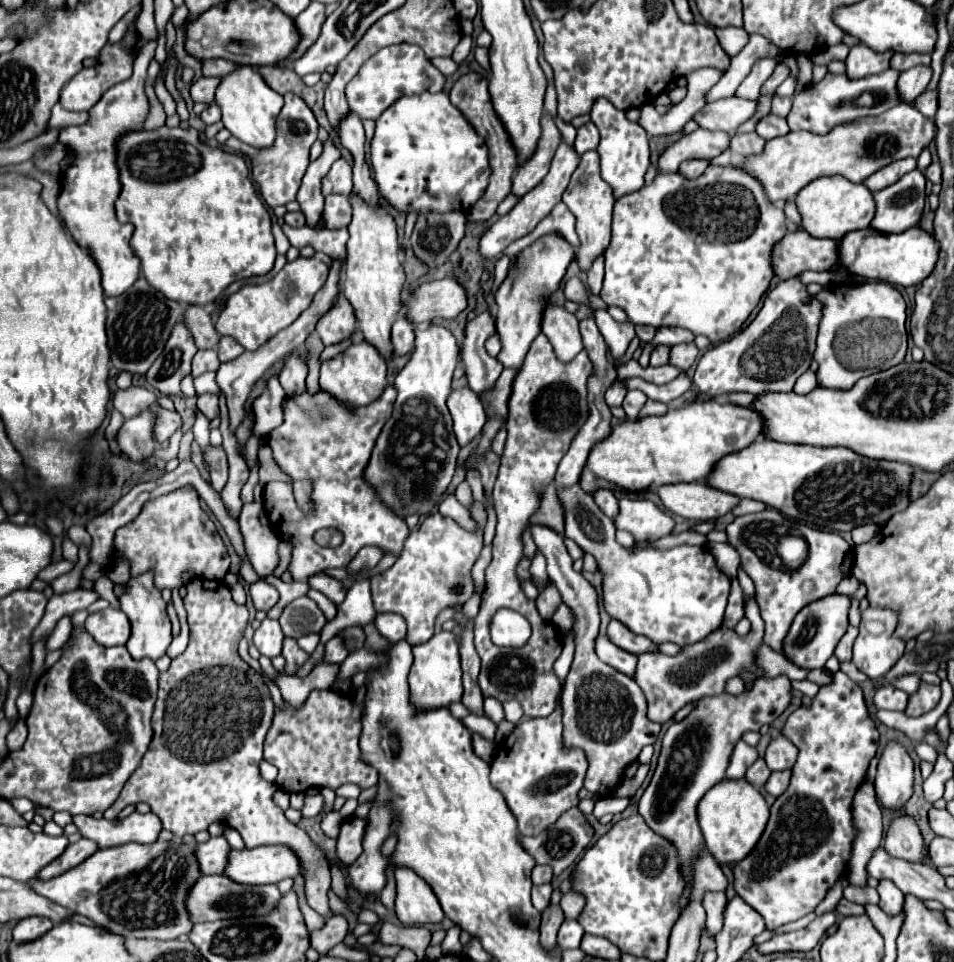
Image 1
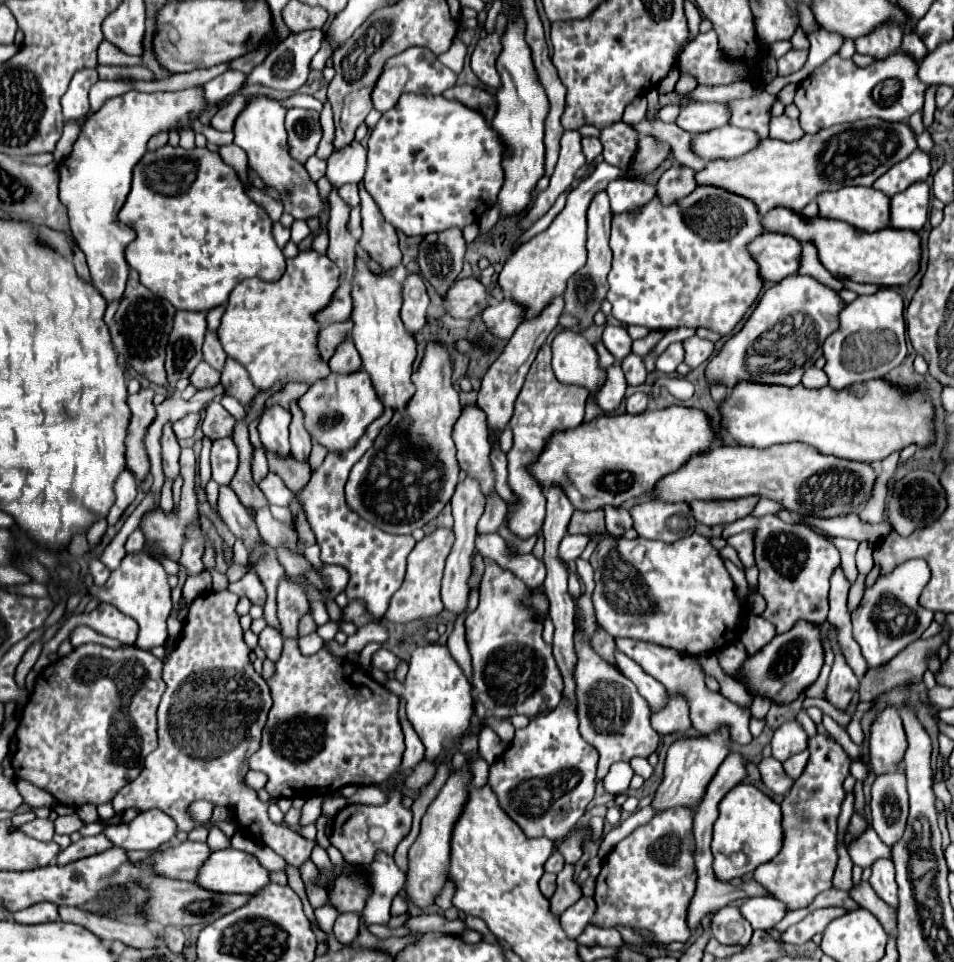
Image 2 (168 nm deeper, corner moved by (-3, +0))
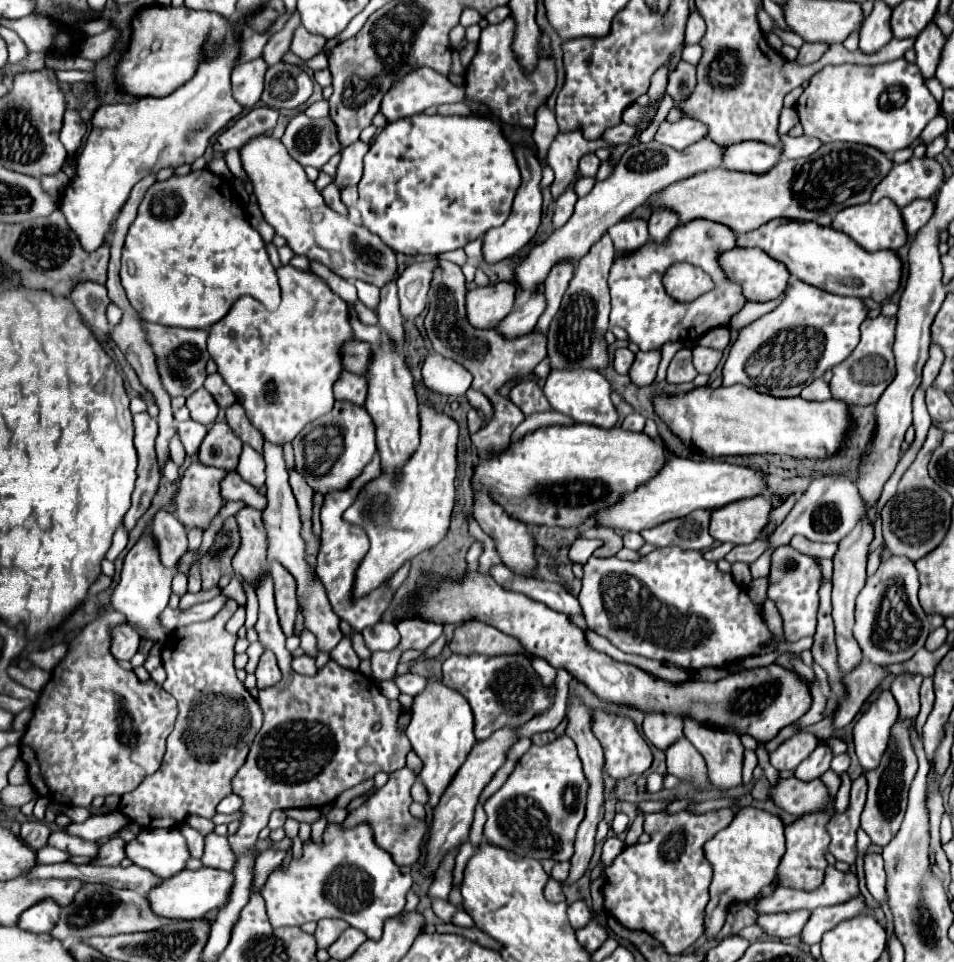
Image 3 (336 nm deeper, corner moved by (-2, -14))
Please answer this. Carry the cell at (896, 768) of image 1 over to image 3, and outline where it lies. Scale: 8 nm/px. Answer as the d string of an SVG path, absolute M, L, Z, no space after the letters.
M883 690L879 698L867 708L867 712L861 714L861 718L855 722L855 754L865 770L871 770L879 764L883 748L887 746L891 724L897 720L897 716L899 708L893 694L889 690Z

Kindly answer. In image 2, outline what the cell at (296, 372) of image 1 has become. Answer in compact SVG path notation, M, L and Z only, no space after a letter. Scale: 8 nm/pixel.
M298 400L290 402L290 412L292 412L292 424L290 424L292 454L294 454L294 458L306 462L308 454L310 454L310 434L304 428L304 412L298 406Z

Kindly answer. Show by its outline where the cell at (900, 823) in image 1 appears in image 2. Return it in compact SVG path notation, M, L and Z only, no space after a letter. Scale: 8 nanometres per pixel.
M900 768L898 772L878 776L872 786L872 828L886 846L894 846L904 830L908 818L908 792L906 776Z

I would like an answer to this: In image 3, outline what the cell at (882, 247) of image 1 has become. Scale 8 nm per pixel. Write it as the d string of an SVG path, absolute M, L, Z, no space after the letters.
M775 218L753 232L737 236L737 246L767 252L771 258L783 262L789 274L815 288L841 296L873 298L879 304L899 288L901 280L901 260L895 252L867 252L843 232L831 226L819 226L817 222Z

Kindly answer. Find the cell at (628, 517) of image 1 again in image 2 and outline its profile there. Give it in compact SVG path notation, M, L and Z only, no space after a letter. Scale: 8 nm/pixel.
M646 500L632 506L630 516L638 536L650 540L676 542L678 538L690 536L696 526L686 502Z

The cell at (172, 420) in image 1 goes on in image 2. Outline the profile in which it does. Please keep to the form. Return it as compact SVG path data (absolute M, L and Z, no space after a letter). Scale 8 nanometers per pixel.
M188 414L188 416L184 416L182 420L174 422L174 424L172 424L172 428L174 428L176 438L178 438L178 440L190 438L190 436L194 434L194 430L196 430L198 422L200 422L200 414Z

